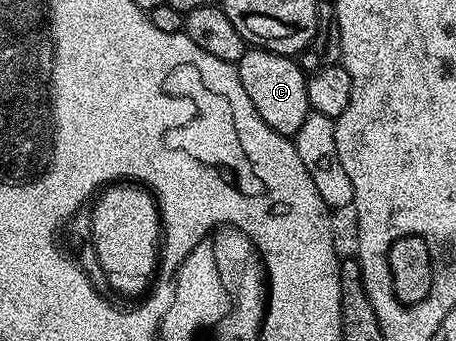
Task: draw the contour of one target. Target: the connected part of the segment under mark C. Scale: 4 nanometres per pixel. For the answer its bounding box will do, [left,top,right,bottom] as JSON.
[236,46,312,138]

